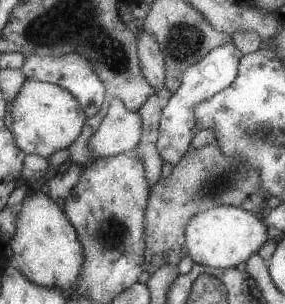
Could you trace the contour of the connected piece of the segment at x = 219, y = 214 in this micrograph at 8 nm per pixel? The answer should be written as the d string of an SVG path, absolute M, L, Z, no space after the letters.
M217 205L205 211L197 212L188 221L183 239L187 242L187 255L193 263L219 269L236 268L240 262L246 262L267 240L267 226L250 211L228 205Z

